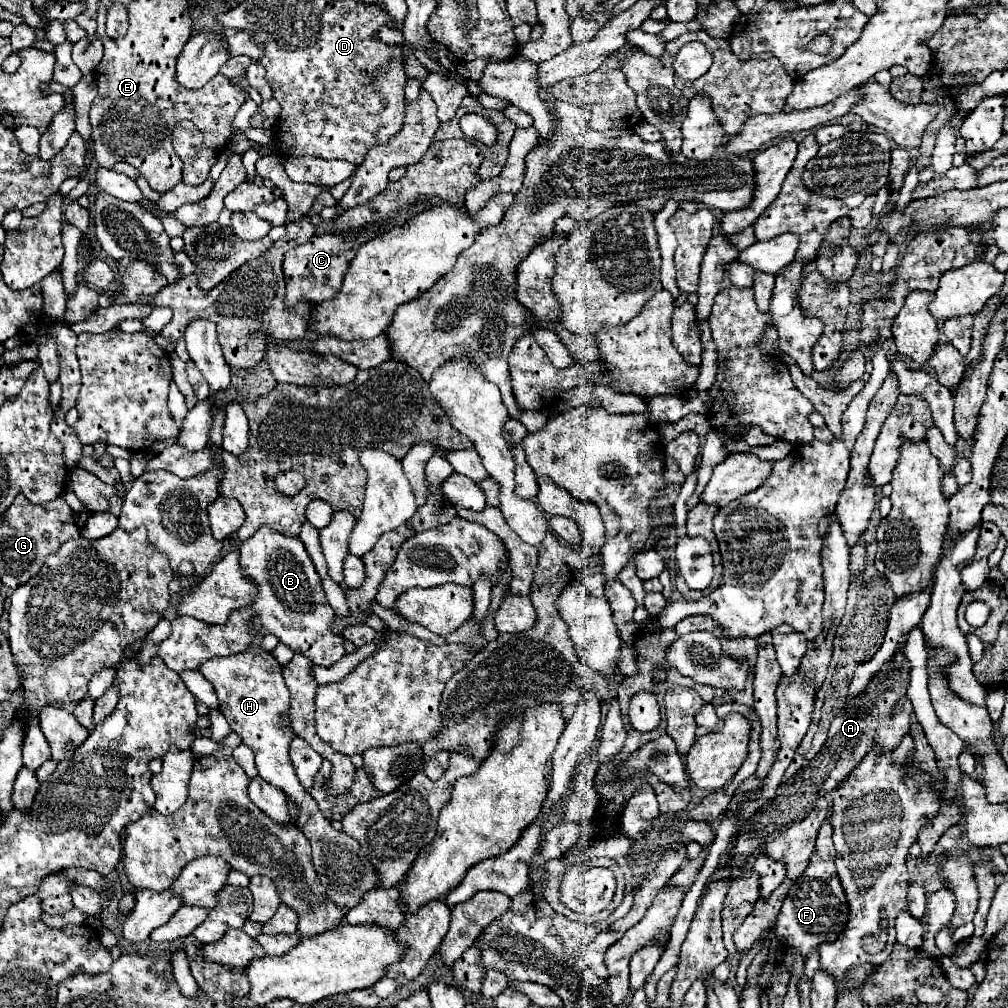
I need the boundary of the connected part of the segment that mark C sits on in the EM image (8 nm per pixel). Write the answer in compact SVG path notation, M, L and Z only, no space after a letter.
M324 234L324 236L314 236L310 242L288 250L284 254L284 278L286 278L286 304L284 306L292 308L302 300L318 304L318 302L326 302L334 298L340 292L342 278L346 274L352 240L358 240L358 236L354 238L354 236Z

